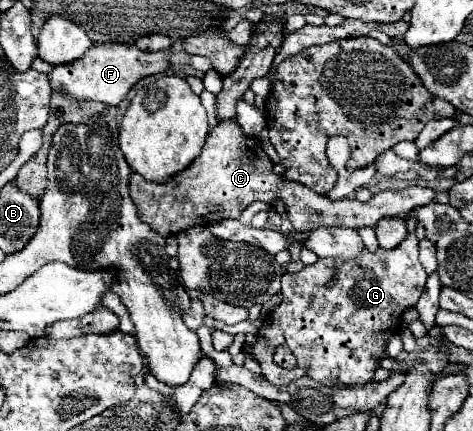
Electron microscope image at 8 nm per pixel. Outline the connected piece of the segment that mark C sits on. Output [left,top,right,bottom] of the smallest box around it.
[129,119,435,237]

